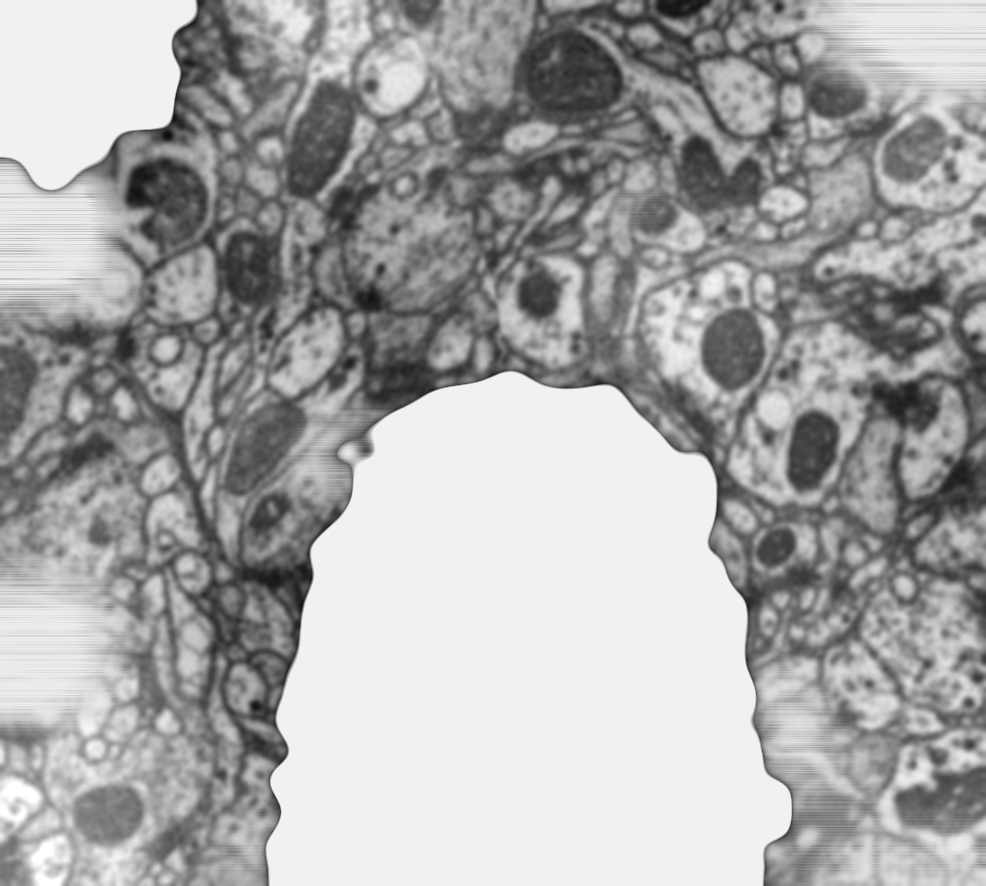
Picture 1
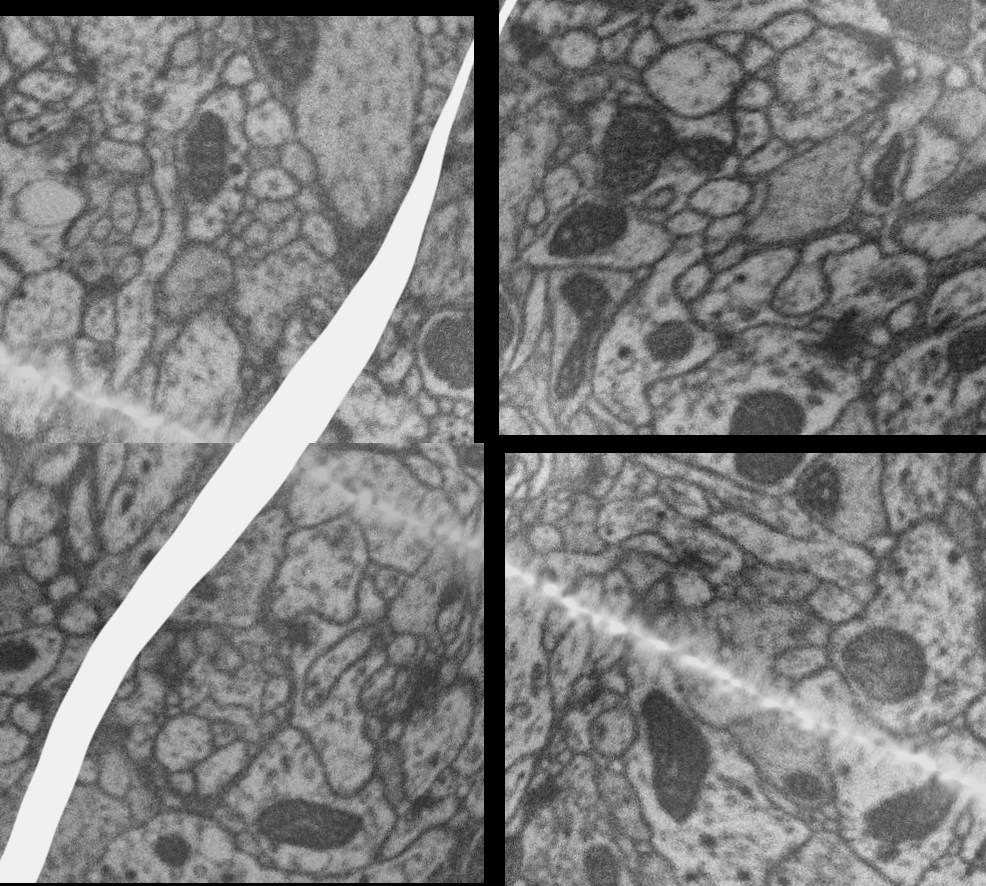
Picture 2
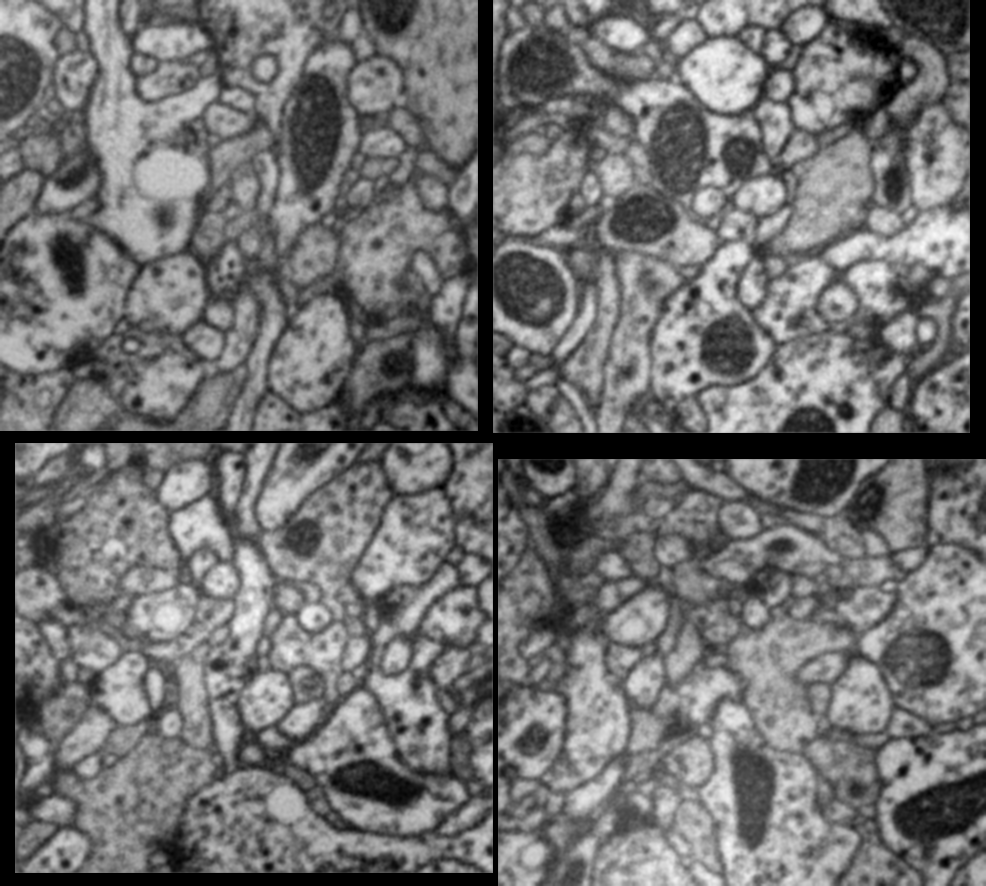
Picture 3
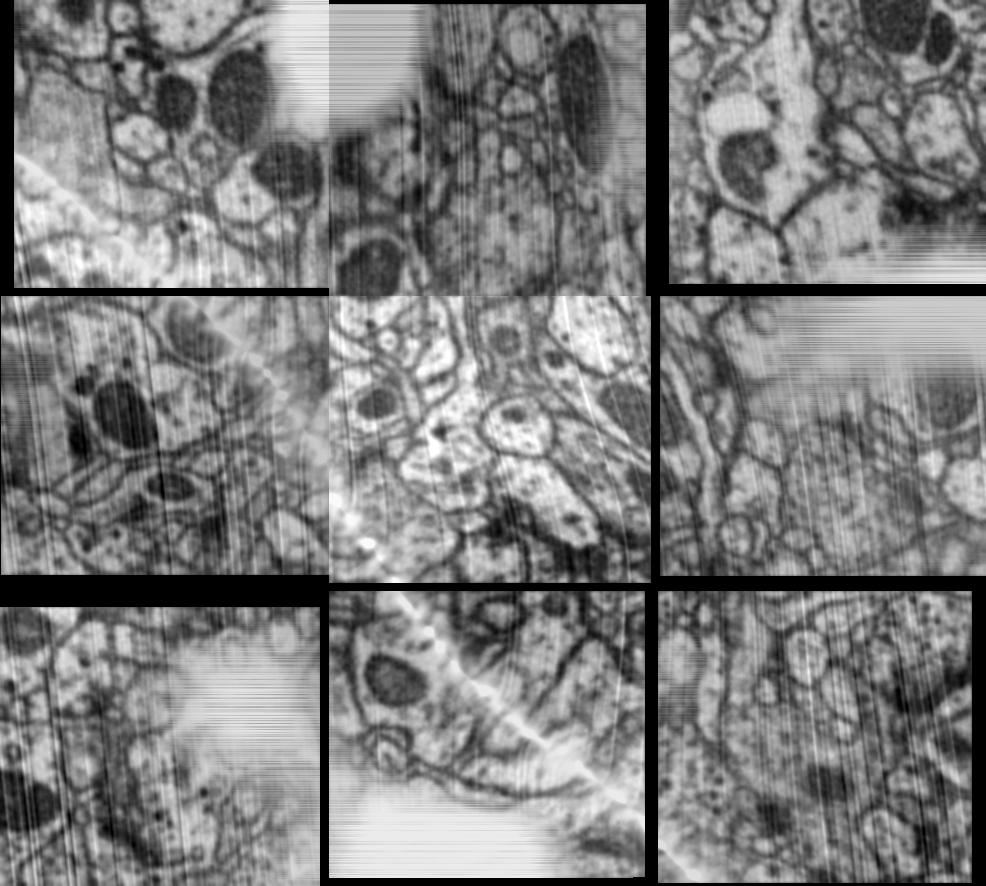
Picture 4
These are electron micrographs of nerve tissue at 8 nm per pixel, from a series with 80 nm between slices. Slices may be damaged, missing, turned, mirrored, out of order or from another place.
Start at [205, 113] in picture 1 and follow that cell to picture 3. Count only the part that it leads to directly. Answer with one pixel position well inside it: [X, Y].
[220, 121]

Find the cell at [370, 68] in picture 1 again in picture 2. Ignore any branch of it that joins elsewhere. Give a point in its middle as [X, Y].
[267, 125]

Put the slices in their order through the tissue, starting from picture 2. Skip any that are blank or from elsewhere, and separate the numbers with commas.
2, 3, 4, 1

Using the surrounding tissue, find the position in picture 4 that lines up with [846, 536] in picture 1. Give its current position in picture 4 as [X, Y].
[89, 481]

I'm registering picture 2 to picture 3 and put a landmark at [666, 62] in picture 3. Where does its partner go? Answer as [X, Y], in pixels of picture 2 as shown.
[619, 69]

